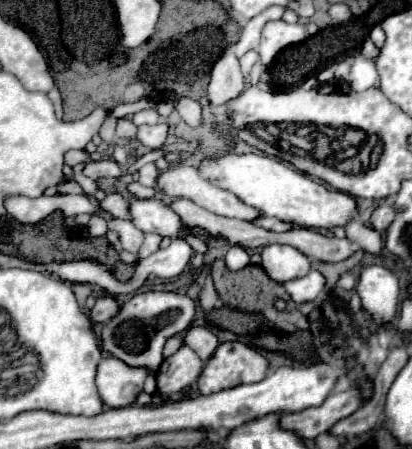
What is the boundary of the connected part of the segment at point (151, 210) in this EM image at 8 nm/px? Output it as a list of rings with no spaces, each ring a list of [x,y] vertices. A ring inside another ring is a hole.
[[[131,200],[129,216],[139,230],[157,232],[161,236],[179,236],[185,228],[179,216],[157,200]]]

